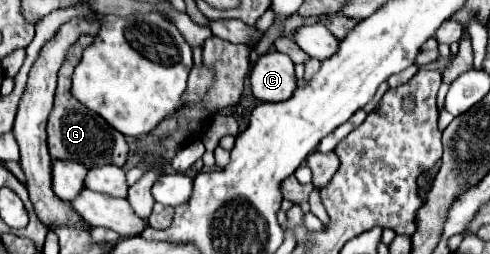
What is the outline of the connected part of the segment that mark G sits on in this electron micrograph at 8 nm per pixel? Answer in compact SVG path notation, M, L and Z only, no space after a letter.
M82 35L76 45L70 47L68 51L68 59L64 61L64 65L60 67L60 75L58 75L58 89L56 89L56 101L54 101L54 111L48 119L48 149L50 149L50 157L52 159L64 159L64 161L78 161L82 165L90 167L102 167L106 163L112 163L116 167L122 167L128 159L128 143L124 139L122 133L118 133L114 127L110 127L100 115L92 113L90 109L86 109L80 101L76 101L70 95L70 85L72 85L72 71L78 65L80 57L82 57L82 49L88 47L92 43L90 35Z

